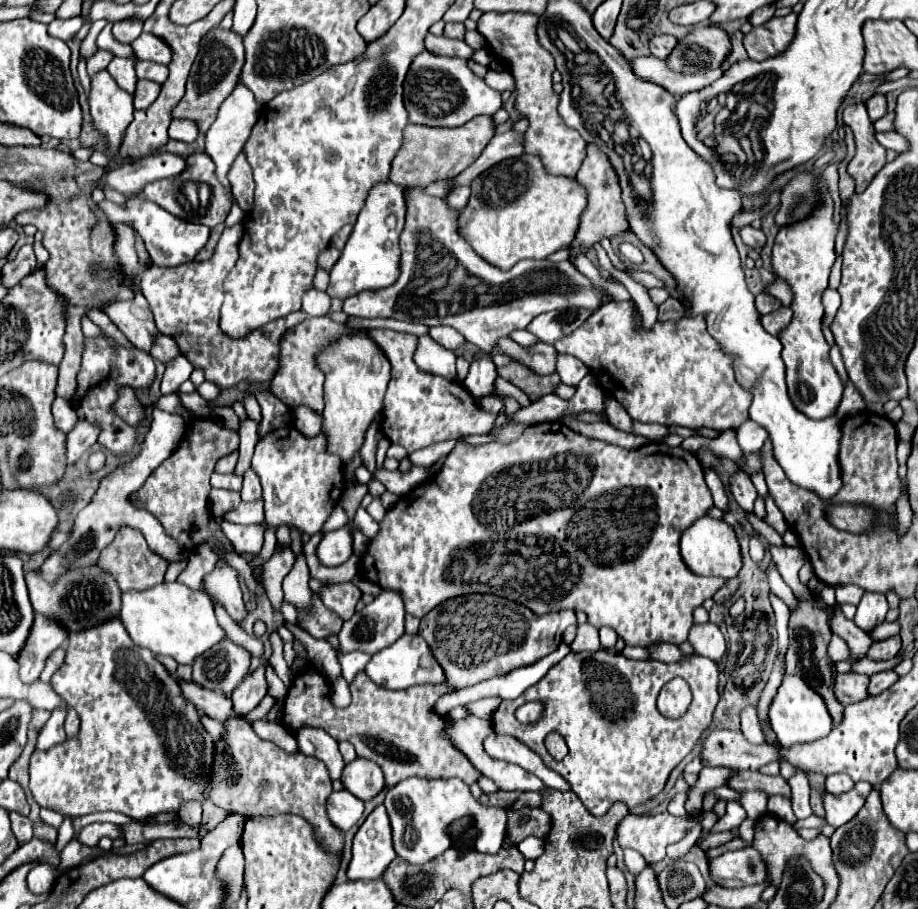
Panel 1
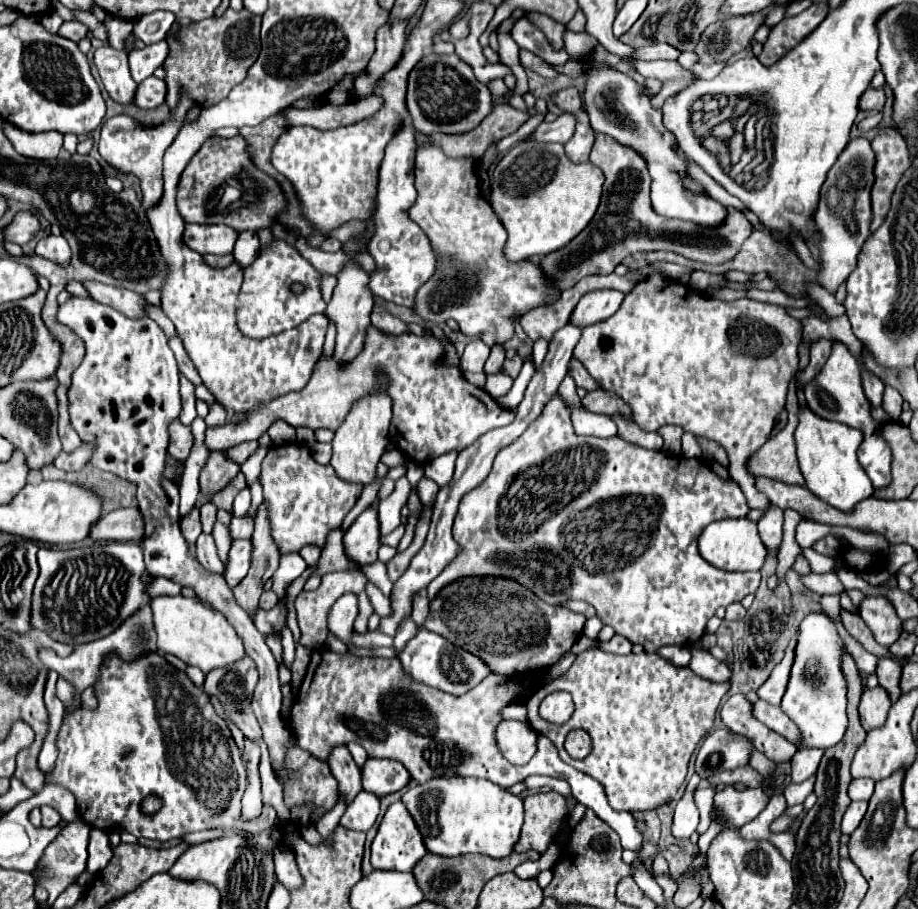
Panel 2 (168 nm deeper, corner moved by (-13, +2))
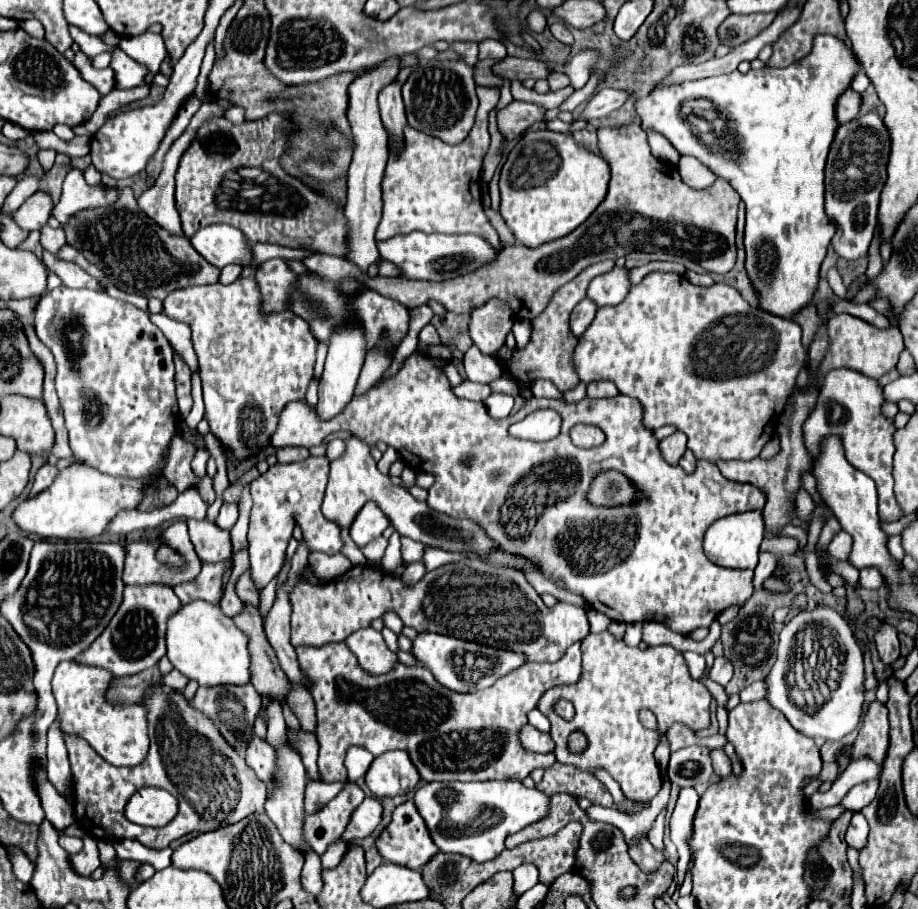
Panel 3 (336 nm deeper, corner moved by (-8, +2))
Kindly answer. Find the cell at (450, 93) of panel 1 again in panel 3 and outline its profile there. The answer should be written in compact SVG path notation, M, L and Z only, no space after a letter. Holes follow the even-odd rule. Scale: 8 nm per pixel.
M432 59L416 65L402 87L408 125L446 143L460 143L474 125L478 97L472 67L454 59Z

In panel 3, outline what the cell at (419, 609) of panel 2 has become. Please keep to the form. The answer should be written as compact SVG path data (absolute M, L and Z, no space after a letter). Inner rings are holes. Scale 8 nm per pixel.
M420 561L418 563L408 563L406 571L402 575L402 583L404 585L416 585L424 575L426 575L426 571L424 571L424 565Z

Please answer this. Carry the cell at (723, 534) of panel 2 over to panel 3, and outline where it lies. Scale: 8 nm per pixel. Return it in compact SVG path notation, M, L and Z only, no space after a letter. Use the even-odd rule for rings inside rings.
M748 511L748 513L734 513L728 517L722 517L714 521L706 535L704 535L704 553L706 557L728 569L756 569L758 563L758 549L764 539L764 519L760 511Z

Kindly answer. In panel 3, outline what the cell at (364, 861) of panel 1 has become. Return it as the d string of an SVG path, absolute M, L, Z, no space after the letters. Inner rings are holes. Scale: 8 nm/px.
M406 801L394 809L392 821L376 839L376 847L378 847L378 853L382 855L382 859L408 867L408 869L422 869L422 865L428 863L438 853L438 847L432 843L428 829L424 825L424 819L418 815L412 801Z

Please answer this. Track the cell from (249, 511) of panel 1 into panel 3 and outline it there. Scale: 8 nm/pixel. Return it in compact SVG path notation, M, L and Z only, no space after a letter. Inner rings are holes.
M188 519L188 531L190 531L190 539L196 547L196 553L202 561L222 561L226 557L232 555L232 541L230 541L230 533L216 527L214 523L202 519Z

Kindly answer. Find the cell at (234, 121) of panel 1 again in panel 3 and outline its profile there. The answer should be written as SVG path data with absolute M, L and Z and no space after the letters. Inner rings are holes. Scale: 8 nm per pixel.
M230 263L228 267L222 269L222 273L220 273L220 283L228 285L228 283L236 281L236 279L240 277L240 271L242 271L242 267L240 267L238 263Z

